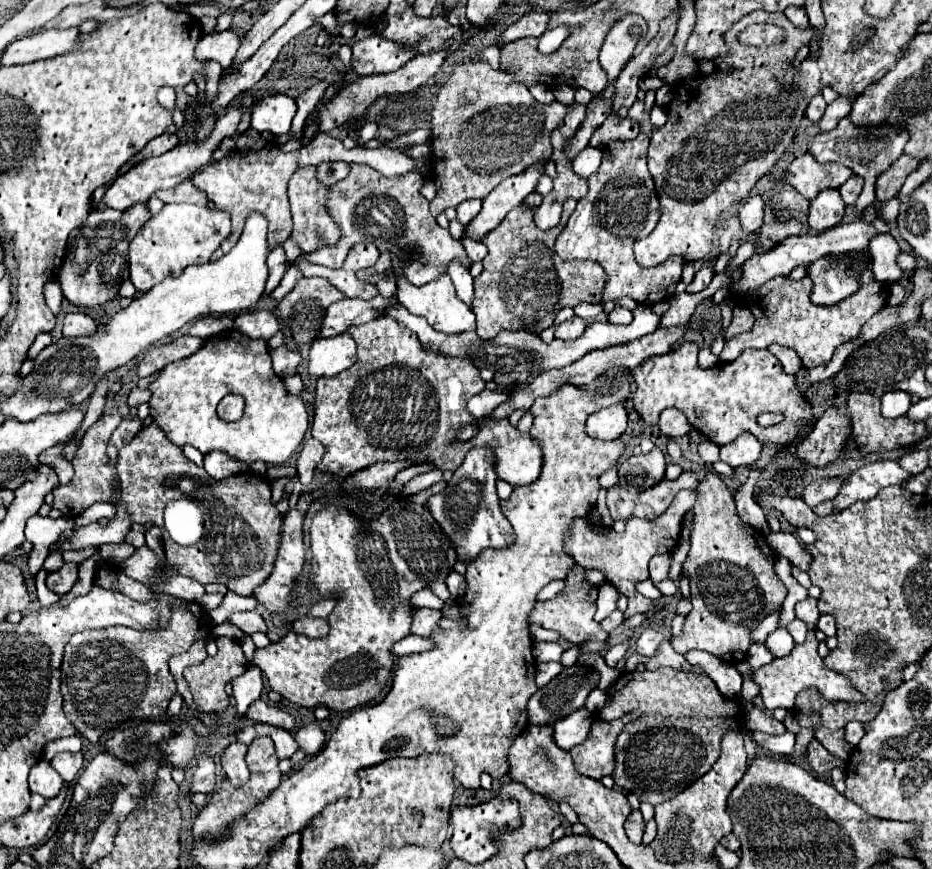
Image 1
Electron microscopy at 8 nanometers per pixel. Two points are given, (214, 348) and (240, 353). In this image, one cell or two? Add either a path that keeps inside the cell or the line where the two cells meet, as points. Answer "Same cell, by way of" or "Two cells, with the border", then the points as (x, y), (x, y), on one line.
Same cell, by way of (228, 354)

